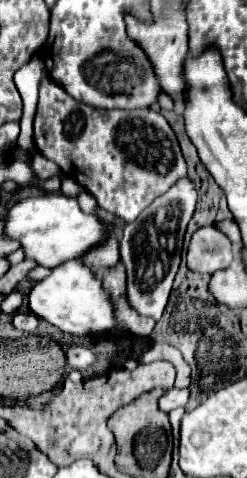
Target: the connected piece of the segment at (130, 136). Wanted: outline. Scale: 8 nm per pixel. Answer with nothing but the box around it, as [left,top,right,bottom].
[35,76,187,222]

